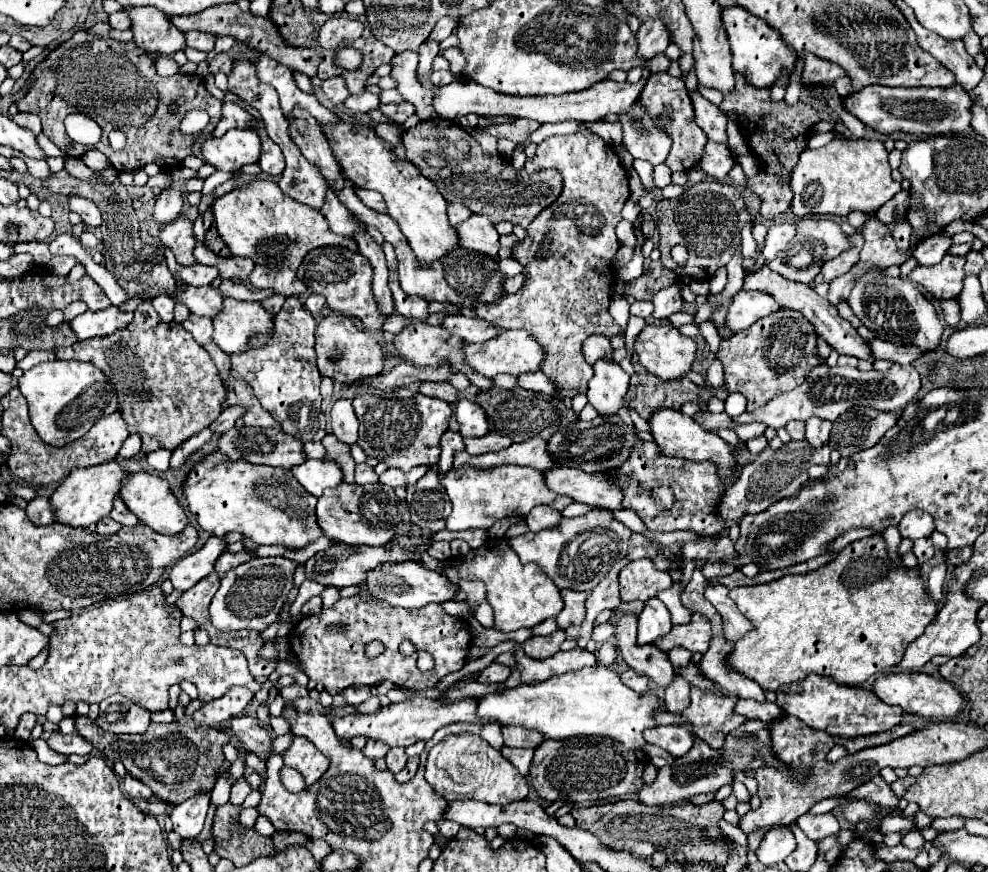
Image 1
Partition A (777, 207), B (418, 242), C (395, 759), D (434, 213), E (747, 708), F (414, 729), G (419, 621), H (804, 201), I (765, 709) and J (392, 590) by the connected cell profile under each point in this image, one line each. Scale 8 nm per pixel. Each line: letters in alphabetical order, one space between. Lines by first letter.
A
B D
C
E I
F
G
H
J

